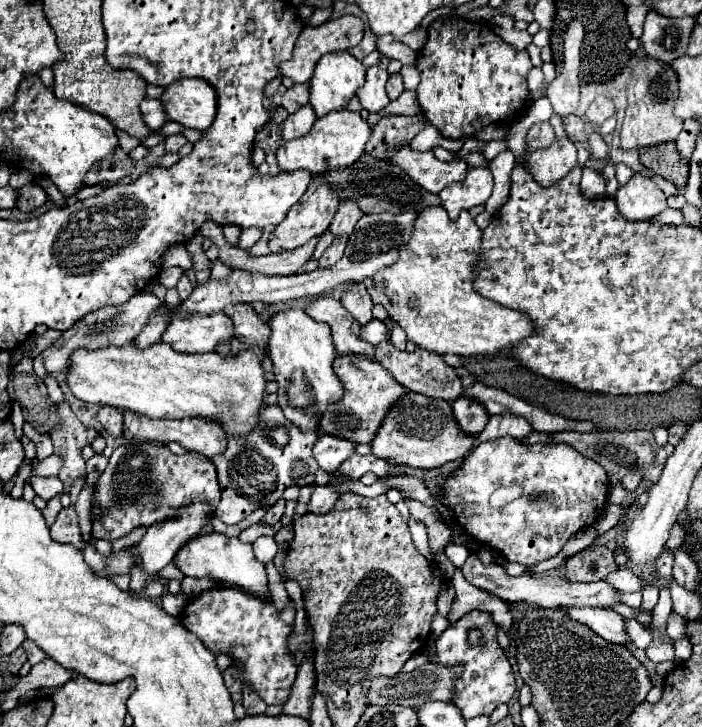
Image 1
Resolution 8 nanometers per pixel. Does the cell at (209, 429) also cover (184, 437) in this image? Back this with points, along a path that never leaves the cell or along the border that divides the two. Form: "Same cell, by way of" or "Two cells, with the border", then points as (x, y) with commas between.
Same cell, by way of (197, 438)

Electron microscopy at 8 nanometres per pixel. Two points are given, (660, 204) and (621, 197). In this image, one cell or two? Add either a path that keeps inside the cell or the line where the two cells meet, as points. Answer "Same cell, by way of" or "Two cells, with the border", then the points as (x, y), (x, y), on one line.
Same cell, by way of (634, 210)

